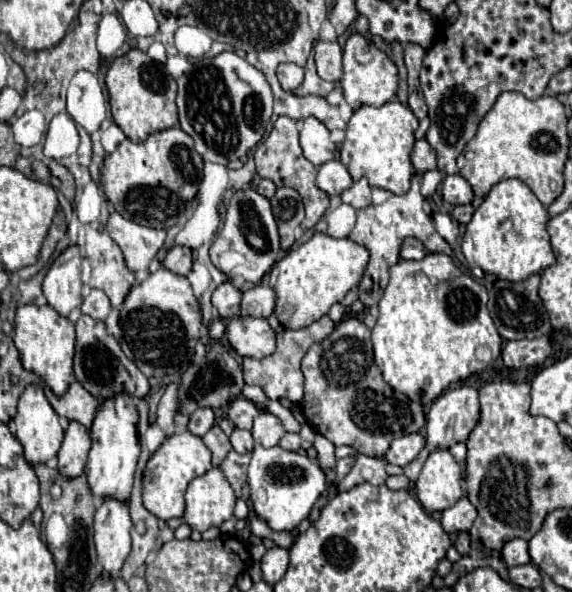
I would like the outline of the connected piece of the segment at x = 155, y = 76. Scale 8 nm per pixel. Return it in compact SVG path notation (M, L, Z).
M130 49L126 55L116 57L106 73L106 87L110 95L110 111L116 125L124 135L134 141L146 141L154 131L170 129L178 123L176 113L176 81L164 71L162 63L152 61L144 51Z

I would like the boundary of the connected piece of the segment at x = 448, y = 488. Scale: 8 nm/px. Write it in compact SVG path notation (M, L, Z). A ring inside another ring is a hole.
M432 451L416 481L416 497L422 507L426 511L444 511L462 495L460 465L448 451Z

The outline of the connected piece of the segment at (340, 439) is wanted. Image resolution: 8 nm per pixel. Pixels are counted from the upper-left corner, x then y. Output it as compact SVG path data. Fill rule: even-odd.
M342 319L336 329L322 341L308 349L302 359L302 373L306 381L306 393L300 401L300 409L308 421L308 425L330 439L334 445L350 445L358 453L368 457L382 457L382 451L390 445L392 439L418 433L426 425L424 409L420 403L410 401L406 395L396 395L394 389L384 381L382 371L374 363L372 343L370 343L370 329L358 319Z

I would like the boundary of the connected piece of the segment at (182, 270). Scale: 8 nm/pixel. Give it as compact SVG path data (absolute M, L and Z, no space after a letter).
M174 245L164 263L162 263L168 271L176 273L176 275L186 275L190 269L192 269L192 251L188 247L180 247L180 245Z

